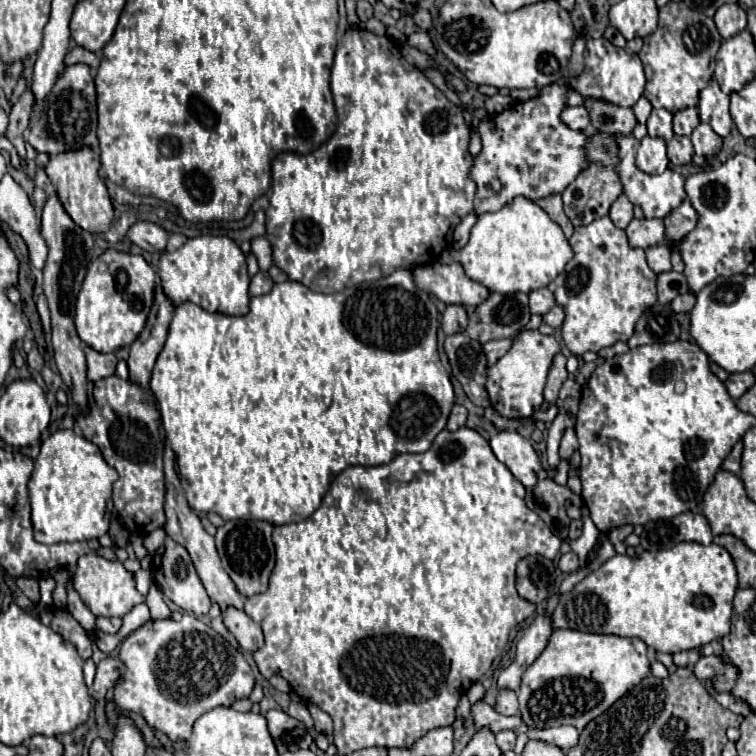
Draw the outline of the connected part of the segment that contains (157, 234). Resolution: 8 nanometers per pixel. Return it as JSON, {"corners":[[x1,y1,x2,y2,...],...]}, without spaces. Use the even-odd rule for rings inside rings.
{"corners":[[138,220,128,230,128,240,132,240,132,244,140,246,146,252,162,252,162,250,166,250,168,238,170,238,170,234,162,226,154,224,154,222]]}

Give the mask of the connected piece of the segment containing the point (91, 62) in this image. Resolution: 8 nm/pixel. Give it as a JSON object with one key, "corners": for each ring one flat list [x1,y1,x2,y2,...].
{"corners":[[74,46,74,48,66,54,64,64,66,64,66,66,86,64,86,66,90,66,90,68,98,68,98,66,100,66,100,58,102,58,102,54,94,54,94,52,88,52,88,50,80,48,80,46]]}

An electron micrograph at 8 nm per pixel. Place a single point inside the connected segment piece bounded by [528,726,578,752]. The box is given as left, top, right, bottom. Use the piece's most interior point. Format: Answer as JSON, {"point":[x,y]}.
{"point":[564,737]}

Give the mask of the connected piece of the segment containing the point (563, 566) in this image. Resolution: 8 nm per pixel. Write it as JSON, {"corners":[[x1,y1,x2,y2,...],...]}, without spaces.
{"corners":[[568,552,568,554,564,554,564,556,560,558,560,562,558,562,558,568,560,568,562,572,566,572,566,574,570,574,570,572,576,572,576,570,580,568,580,564,578,564,578,556,576,556,574,552]]}

